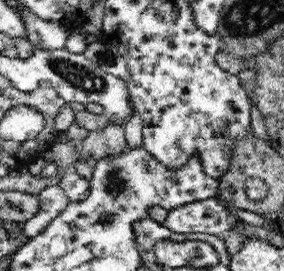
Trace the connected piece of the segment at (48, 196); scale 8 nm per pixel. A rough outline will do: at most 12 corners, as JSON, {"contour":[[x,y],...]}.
{"contour":[[59,185],[37,195],[40,210],[24,223],[29,238],[42,233],[70,203]]}

